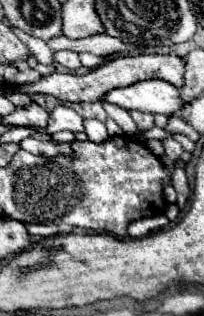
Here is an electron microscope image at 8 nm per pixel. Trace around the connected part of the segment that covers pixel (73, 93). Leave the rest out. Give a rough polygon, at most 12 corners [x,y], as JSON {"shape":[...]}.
{"shape":[[176,54],[114,58],[88,74],[50,74],[16,92],[94,102],[160,78],[184,86]]}

